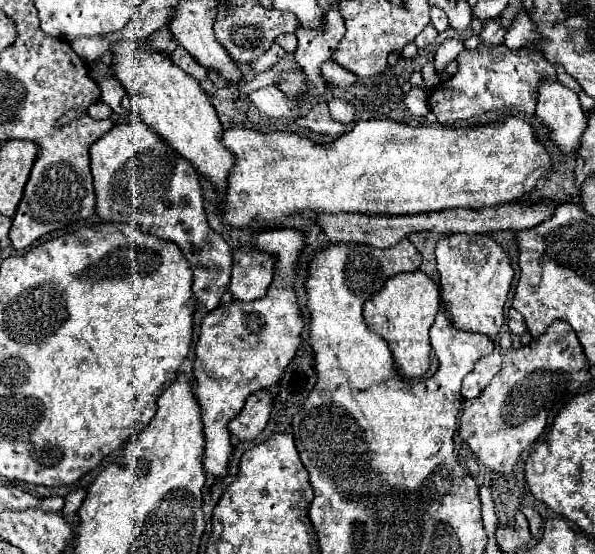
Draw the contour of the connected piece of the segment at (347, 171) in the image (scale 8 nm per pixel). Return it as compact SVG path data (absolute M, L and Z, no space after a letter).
M505 117L497 123L489 125L479 125L473 129L451 129L451 127L409 127L405 123L397 123L391 119L369 119L369 121L359 121L355 127L343 135L343 139L335 139L331 143L315 143L307 137L295 135L295 133L259 133L247 127L229 127L223 131L223 143L225 147L233 153L235 165L229 173L229 187L223 195L225 207L225 219L227 223L235 227L245 227L249 225L255 217L263 221L283 221L285 217L293 215L295 211L325 211L325 213L369 213L369 215L413 215L413 213L431 213L431 211L443 211L443 209L453 209L453 207L471 207L471 209L483 209L483 207L493 207L493 205L503 205L521 199L523 195L529 195L539 179L547 179L549 171L553 169L553 157L547 151L547 147L541 143L541 139L535 135L535 129L519 119L519 117Z

